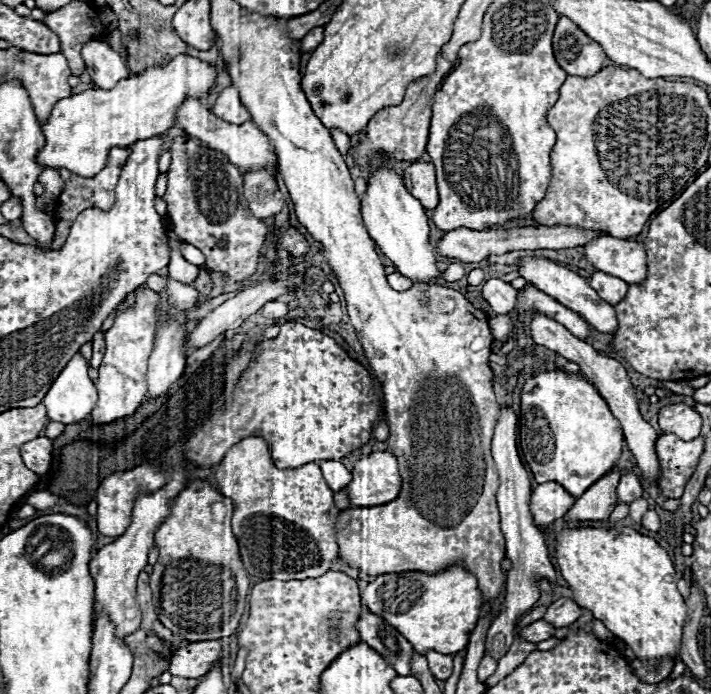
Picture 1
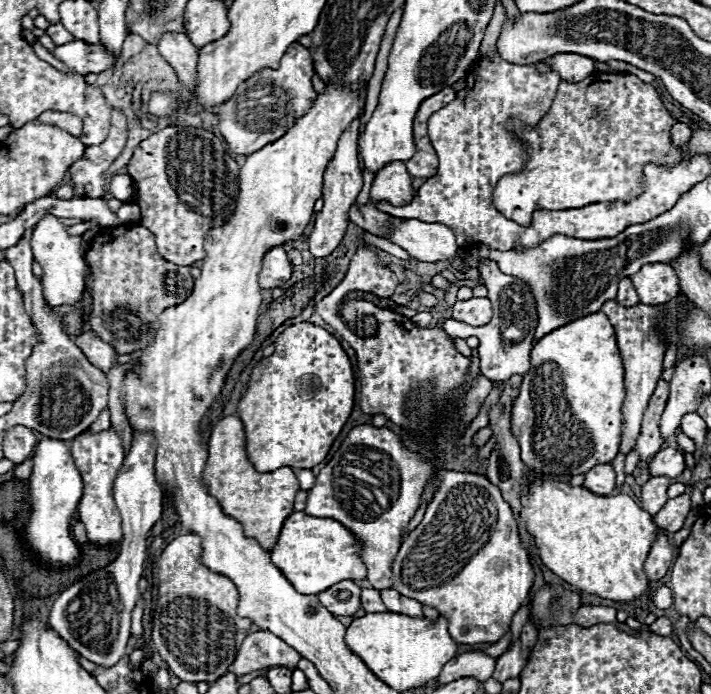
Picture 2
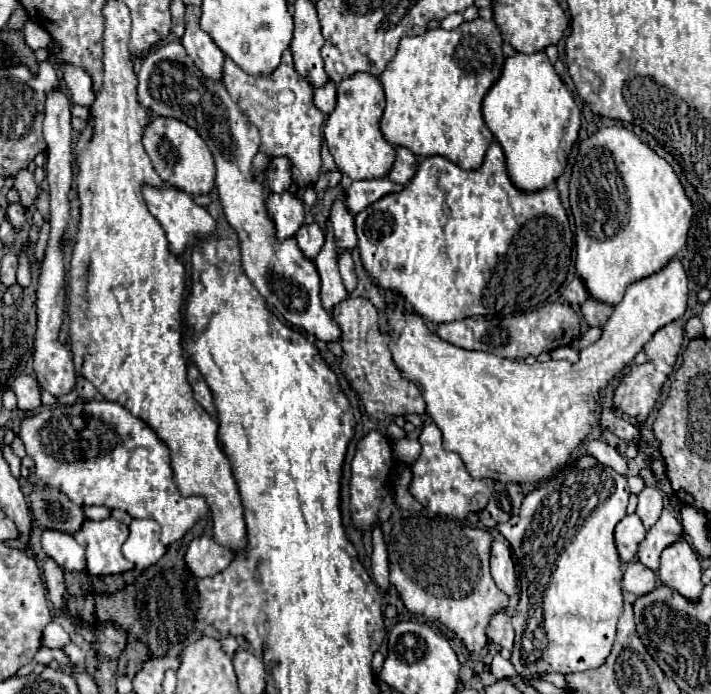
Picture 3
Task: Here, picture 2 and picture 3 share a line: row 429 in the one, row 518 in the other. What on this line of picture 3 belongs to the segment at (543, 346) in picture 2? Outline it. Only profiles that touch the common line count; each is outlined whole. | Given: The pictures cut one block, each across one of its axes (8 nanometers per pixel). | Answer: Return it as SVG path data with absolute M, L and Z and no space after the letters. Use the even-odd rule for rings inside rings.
M584 454L528 492L518 516L498 524L498 532L510 542L520 570L520 602L512 616L516 630L512 664L524 678L532 678L538 672L582 672L602 666L608 658L616 622L622 614L622 562L614 544L614 528L626 516L628 496L626 476Z

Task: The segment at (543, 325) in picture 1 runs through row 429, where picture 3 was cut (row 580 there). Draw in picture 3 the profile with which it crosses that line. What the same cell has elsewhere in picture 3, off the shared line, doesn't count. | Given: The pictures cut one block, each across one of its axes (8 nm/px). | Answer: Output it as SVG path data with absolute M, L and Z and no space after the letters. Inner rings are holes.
M628 562L622 578L622 590L644 596L656 588L656 576L640 562Z

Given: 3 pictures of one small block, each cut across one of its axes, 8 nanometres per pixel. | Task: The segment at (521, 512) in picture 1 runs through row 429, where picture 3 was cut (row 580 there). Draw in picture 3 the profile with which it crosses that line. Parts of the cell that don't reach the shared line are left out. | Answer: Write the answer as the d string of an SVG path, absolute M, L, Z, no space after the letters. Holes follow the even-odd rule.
M494 540L492 542L492 556L490 556L490 570L494 582L504 590L508 596L512 596L516 588L516 568L512 562L512 554L506 542Z

